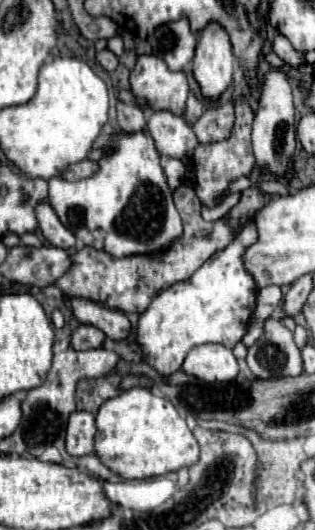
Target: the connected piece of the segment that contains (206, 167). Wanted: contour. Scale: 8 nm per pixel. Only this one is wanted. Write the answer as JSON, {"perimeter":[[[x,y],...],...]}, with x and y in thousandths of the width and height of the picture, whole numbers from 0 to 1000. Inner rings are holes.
{"perimeter":[[[762,181],[743,192],[749,204],[749,230],[737,242],[737,253],[717,264],[698,268],[667,268],[667,272],[629,272],[610,294],[610,309],[622,321],[622,343],[616,343],[616,362],[629,366],[629,377],[641,389],[679,392],[705,385],[705,377],[730,362],[730,347],[756,340],[762,332],[787,332],[800,321],[819,321],[800,275],[794,275],[794,249],[800,249],[800,230],[806,230],[806,208],[794,204],[787,189]]]}

